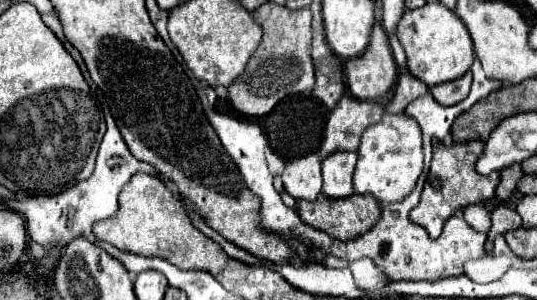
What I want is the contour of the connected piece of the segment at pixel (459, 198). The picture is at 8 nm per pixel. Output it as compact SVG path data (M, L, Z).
M433 142L433 162L429 176L425 180L425 188L421 194L421 202L415 210L411 210L409 220L423 226L429 232L429 238L437 238L443 232L445 222L461 208L467 208L471 204L481 204L493 198L495 188L499 184L499 172L493 172L489 176L481 176L475 170L475 162L483 154L481 142L465 142L465 144L453 144L445 146L443 142Z

